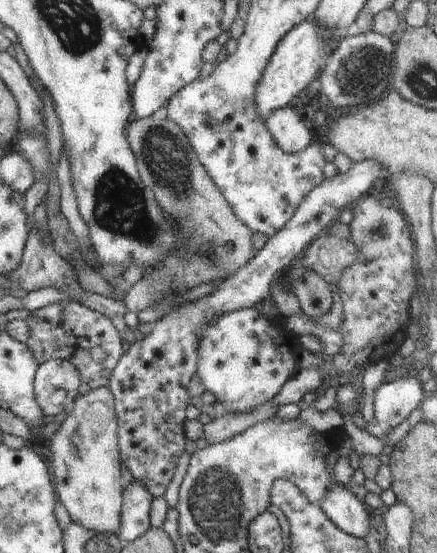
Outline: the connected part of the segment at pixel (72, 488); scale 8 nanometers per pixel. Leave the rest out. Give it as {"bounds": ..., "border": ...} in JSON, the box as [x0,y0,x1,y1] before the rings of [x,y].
{"bounds":[48,387,123,537],"border":[[[100,387],[86,395],[78,395],[73,403],[72,412],[48,442],[55,493],[71,520],[81,524],[82,528],[118,537],[123,486],[114,395],[108,387]]]}

